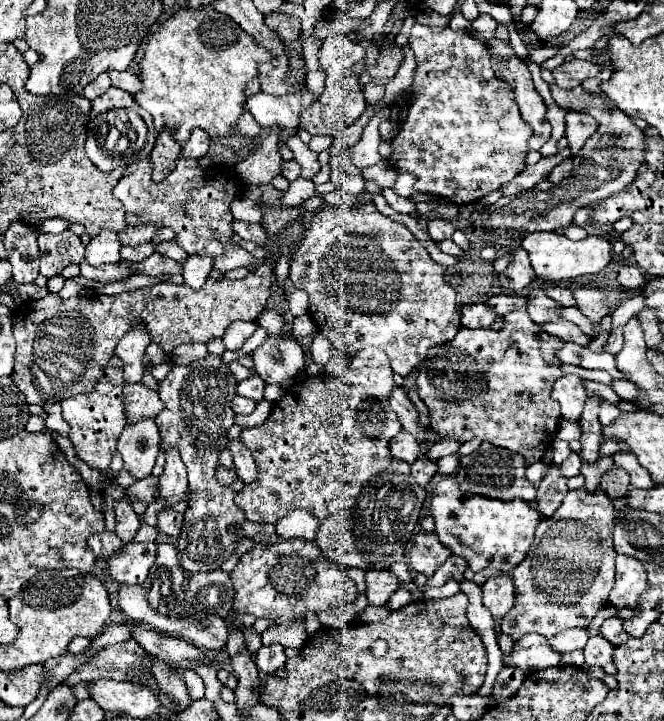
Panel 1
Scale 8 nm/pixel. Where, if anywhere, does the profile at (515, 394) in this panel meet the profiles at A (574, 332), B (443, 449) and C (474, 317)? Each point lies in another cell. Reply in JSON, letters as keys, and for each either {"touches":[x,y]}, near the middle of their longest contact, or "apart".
{"A":{"touches":[553,335]},"B":{"touches":[452,438]},"C":{"touches":[475,327]}}

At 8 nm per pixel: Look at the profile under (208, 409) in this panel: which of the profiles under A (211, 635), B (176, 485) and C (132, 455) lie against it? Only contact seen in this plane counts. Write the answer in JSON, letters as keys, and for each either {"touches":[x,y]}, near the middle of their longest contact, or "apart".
{"A":{"touches":[178,561]},"B":{"touches":[182,462]},"C":{"touches":[159,429]}}

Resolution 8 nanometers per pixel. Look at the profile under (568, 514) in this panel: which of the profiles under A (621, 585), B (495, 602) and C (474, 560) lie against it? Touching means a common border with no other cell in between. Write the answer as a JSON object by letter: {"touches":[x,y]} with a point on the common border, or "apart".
{"A":{"touches":[614,580]},"B":{"touches":[514,595]},"C":{"touches":[530,547]}}

